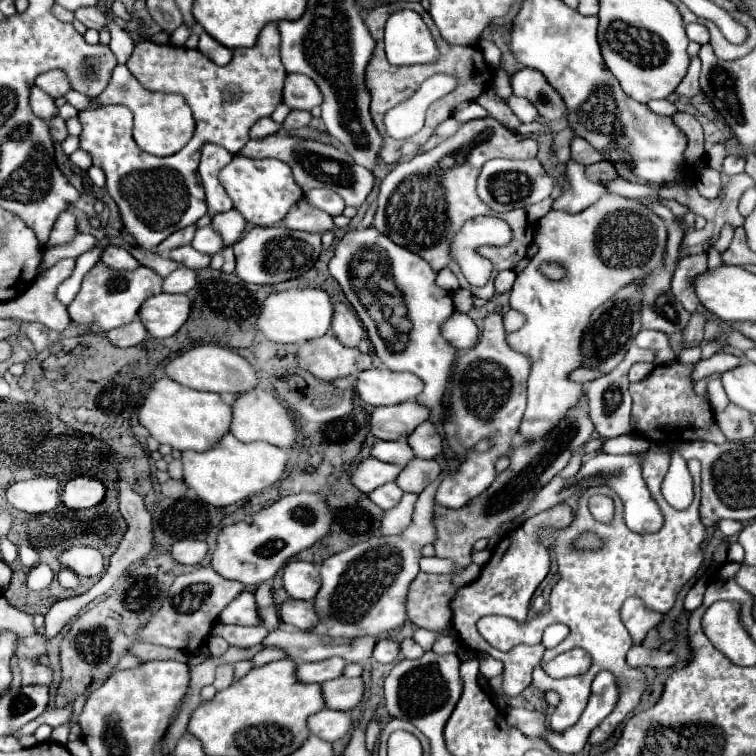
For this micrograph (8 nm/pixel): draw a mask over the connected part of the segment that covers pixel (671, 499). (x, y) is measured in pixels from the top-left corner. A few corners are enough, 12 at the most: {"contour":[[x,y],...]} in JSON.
{"contour":[[672,453],[662,495],[676,509],[692,503],[692,477]]}

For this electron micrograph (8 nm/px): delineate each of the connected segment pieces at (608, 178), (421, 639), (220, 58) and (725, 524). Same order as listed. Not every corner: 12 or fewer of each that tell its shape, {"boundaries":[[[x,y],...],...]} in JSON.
{"boundaries":[[[608,161],[588,165],[584,173],[592,183],[608,185],[618,177]],[[426,629],[414,631],[414,641],[424,651],[432,647],[436,633]],[[200,35],[198,49],[216,65],[226,65],[232,51],[212,39]],[[720,521],[718,529],[724,537],[734,537],[742,531],[740,521]]]}

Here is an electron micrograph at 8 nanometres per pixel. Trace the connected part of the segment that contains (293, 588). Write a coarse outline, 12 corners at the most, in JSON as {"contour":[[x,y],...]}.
{"contour":[[290,561],[282,583],[292,599],[312,601],[320,589],[318,567]]}

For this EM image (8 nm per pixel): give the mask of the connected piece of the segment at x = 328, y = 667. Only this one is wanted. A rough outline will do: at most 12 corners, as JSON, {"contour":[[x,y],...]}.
{"contour":[[332,657],[296,667],[302,683],[340,677],[346,661]]}

